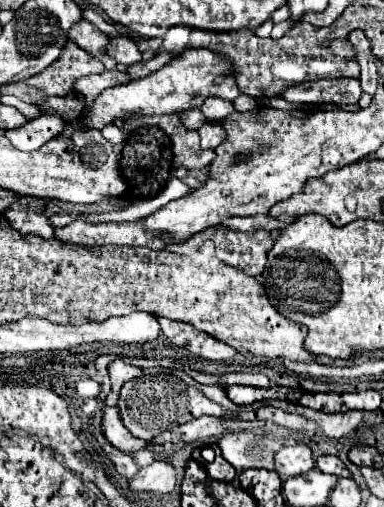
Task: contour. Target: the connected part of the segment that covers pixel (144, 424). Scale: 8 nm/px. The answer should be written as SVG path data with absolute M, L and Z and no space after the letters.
M164 373L142 375L138 379L126 381L120 389L118 409L120 409L120 419L122 419L124 427L142 441L152 441L162 431L182 425L194 417L202 417L202 415L224 417L224 409L218 403L204 397L198 389L184 385L182 379L178 379L174 375L164 375Z

